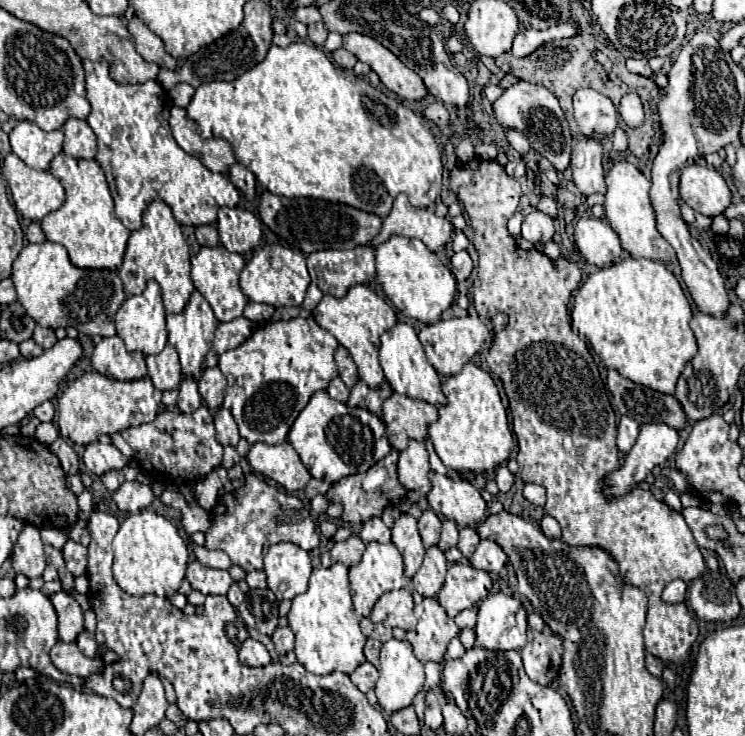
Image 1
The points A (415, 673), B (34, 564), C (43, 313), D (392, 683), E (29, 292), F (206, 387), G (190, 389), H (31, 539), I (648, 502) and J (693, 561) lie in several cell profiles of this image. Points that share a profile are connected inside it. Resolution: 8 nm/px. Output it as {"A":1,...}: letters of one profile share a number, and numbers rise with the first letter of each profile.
{"A":1,"B":2,"C":3,"D":1,"E":3,"F":4,"G":5,"H":2,"I":6,"J":6}

